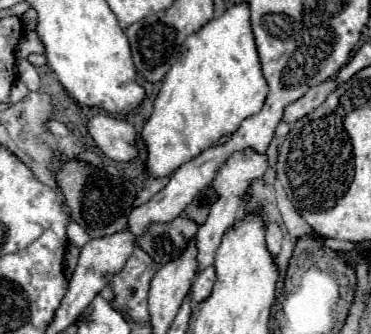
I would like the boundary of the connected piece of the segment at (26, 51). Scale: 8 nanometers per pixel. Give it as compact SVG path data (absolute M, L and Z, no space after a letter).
M26 31L18 43L18 57L28 57L30 53L44 53L44 43L36 31Z

